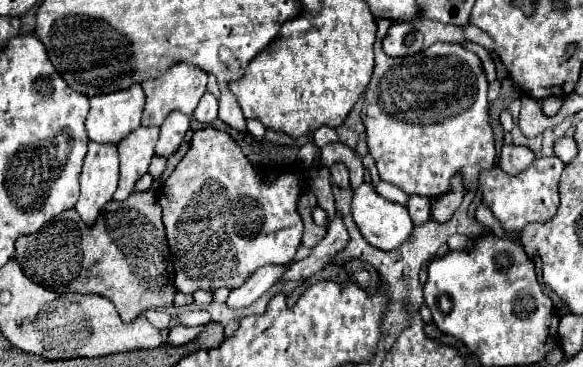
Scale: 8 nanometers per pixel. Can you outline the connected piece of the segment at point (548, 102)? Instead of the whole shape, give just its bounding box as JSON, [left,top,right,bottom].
[542,97,562,117]

